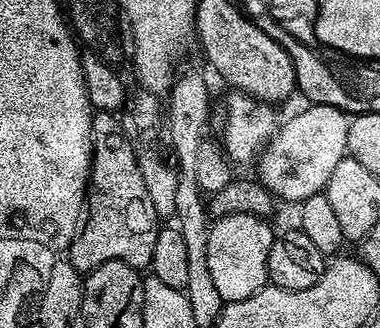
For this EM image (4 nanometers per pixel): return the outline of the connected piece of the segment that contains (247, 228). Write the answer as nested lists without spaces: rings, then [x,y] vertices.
[[[225,215],[214,222],[207,237],[207,266],[212,282],[225,303],[247,301],[269,283],[267,257],[275,238],[275,231],[264,218],[257,215]]]

